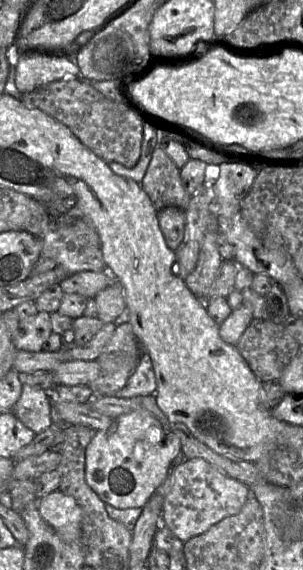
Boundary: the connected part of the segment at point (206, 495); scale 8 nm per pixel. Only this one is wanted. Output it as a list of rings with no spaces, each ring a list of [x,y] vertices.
[[[201,458],[182,461],[174,467],[172,473],[172,486],[163,504],[163,522],[183,543],[206,532],[223,519],[238,514],[249,496],[249,488],[244,483],[224,474],[218,467]]]

